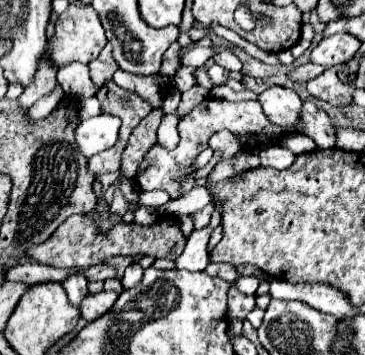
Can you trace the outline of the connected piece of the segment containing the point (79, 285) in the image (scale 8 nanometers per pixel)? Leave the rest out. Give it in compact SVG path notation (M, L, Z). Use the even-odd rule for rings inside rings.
M70 275L64 281L64 289L68 293L70 303L80 307L80 299L84 299L84 295L88 295L88 281L84 275Z

